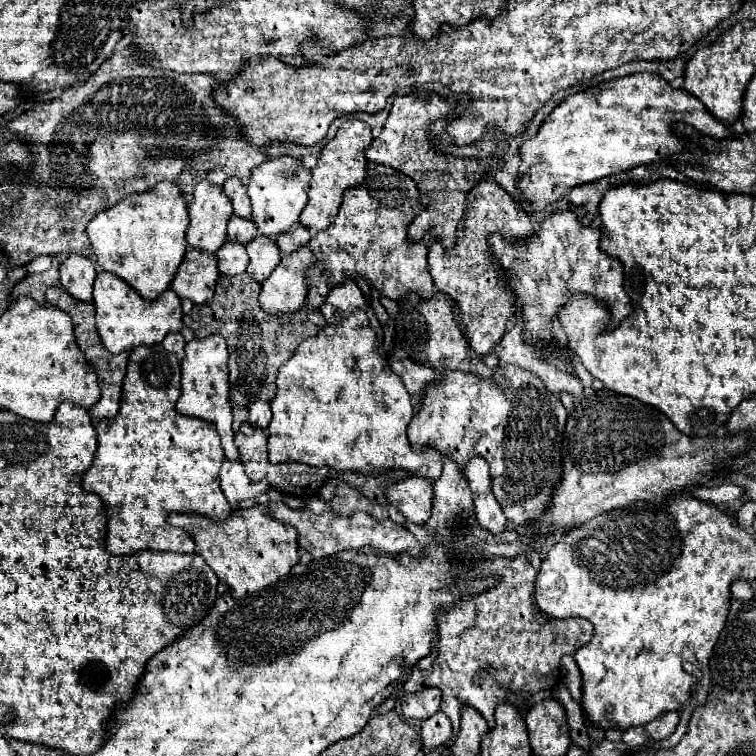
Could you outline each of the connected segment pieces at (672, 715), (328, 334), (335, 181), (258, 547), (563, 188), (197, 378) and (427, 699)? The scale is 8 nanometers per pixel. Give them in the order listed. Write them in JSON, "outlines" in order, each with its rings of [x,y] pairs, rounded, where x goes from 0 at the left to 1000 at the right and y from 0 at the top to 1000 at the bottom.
{"outlines":[[[[882,940],[874,948],[858,954],[853,959],[853,967],[858,970],[858,975],[864,980],[877,980],[877,978],[882,978],[893,967],[896,956],[898,956],[898,943],[896,940]]],[[[467,369],[435,385],[427,417],[435,425],[433,433],[401,451],[366,493],[361,554],[353,565],[356,610],[396,610],[480,626],[528,618],[578,634],[586,620],[583,599],[573,591],[549,597],[538,581],[538,562],[546,552],[544,530],[552,533],[560,509],[575,504],[581,493],[541,475],[528,456],[515,471],[507,467],[504,427]]],[[[475,157],[456,160],[448,168],[446,179],[438,187],[433,187],[433,192],[427,194],[427,200],[422,205],[422,216],[414,224],[409,266],[406,266],[403,276],[398,279],[398,290],[396,290],[406,303],[411,303],[414,308],[433,303],[440,295],[443,284],[446,284],[454,253],[480,242],[483,221],[485,221],[483,200],[488,197],[491,187],[493,187],[491,168],[485,163],[480,163],[480,160],[475,160]]],[[[337,668],[332,673],[313,673],[308,676],[300,687],[295,689],[282,689],[276,684],[269,684],[263,679],[224,679],[221,689],[231,697],[245,700],[261,718],[258,731],[266,734],[274,747],[284,755],[284,761],[290,763],[290,769],[298,769],[306,779],[311,790],[324,790],[332,787],[337,782],[345,782],[361,771],[369,769],[369,763],[380,761],[382,753],[396,742],[396,721],[393,721],[393,700],[388,700],[385,694],[377,694],[366,687],[361,687],[356,681],[353,668]]],[[[858,94],[792,110],[771,123],[747,128],[718,160],[710,181],[689,192],[684,242],[689,261],[697,263],[705,276],[718,276],[747,261],[761,245],[858,218],[901,200],[933,202],[925,189],[893,176],[896,163],[914,165],[927,181],[946,187],[964,181],[964,171],[943,157],[922,128],[906,118],[890,118],[885,107]]],[[[279,443],[269,448],[255,448],[245,456],[245,472],[239,478],[239,525],[234,530],[234,544],[279,557],[290,575],[298,594],[300,607],[316,607],[313,591],[308,586],[306,570],[306,530],[303,530],[303,485],[300,485],[300,456],[292,443]]],[[[560,909],[554,917],[536,917],[530,922],[530,943],[536,951],[567,951],[581,940],[583,914],[578,909]]]]}

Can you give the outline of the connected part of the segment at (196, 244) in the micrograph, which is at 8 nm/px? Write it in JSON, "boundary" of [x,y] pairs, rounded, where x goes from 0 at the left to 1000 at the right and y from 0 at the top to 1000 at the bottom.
{"boundary":[[[266,239],[250,271],[247,321],[255,329],[284,335],[300,319],[300,292],[308,284],[306,263],[290,245]]]}

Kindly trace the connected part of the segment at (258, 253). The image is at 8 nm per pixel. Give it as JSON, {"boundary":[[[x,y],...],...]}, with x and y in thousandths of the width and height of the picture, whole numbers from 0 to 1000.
{"boundary":[[[343,311],[327,321],[327,335],[329,335],[327,361],[343,374],[348,374],[372,345],[372,332],[369,332],[366,321],[348,311]]]}

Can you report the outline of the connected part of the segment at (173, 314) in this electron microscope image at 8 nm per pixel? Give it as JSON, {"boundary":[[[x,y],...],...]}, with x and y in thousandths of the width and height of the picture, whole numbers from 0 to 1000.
{"boundary":[[[134,358],[126,366],[126,422],[128,422],[128,438],[134,443],[136,456],[147,467],[160,467],[165,462],[179,462],[181,456],[205,456],[213,454],[216,446],[226,438],[239,438],[242,433],[242,411],[239,411],[239,396],[229,382],[221,382],[208,393],[205,398],[197,398],[187,393],[176,380],[171,380],[165,372],[160,372],[155,364]]]}

